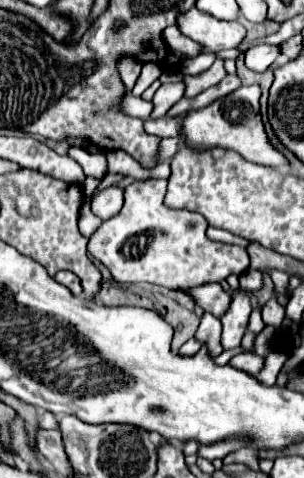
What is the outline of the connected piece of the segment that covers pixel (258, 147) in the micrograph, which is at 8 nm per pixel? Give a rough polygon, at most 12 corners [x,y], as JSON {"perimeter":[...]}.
{"perimeter":[[240,86],[182,116],[188,144],[230,148],[276,168],[258,86]]}

